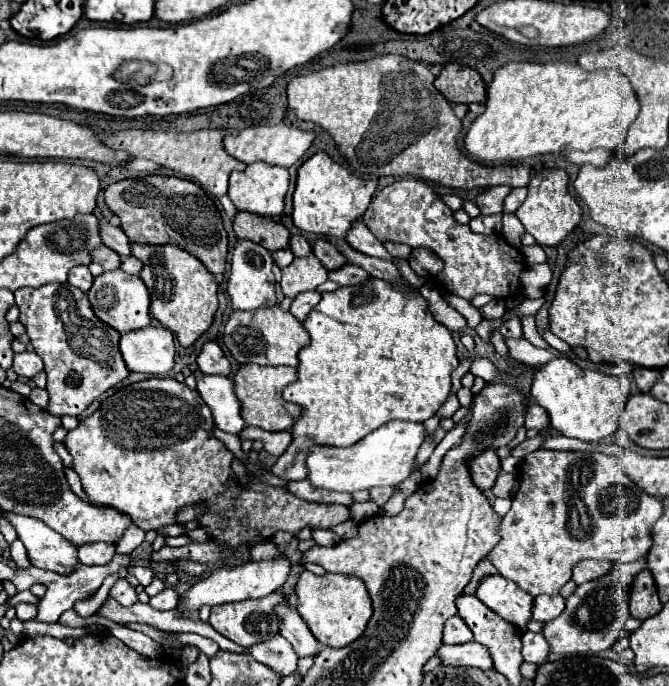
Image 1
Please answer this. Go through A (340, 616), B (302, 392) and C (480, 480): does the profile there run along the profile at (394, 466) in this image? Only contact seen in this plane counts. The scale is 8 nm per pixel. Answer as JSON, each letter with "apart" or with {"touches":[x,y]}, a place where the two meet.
{"A":"apart","B":{"touches":[356,441]},"C":"apart"}

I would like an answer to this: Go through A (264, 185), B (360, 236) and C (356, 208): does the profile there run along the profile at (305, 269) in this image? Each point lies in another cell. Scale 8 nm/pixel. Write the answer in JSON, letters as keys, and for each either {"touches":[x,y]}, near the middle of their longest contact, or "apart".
{"A":"apart","B":"apart","C":"apart"}

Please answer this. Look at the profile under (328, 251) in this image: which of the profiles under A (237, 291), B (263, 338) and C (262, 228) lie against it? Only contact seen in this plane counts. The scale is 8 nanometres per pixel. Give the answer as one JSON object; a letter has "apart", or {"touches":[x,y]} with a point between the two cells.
{"A":"apart","B":"apart","C":"apart"}

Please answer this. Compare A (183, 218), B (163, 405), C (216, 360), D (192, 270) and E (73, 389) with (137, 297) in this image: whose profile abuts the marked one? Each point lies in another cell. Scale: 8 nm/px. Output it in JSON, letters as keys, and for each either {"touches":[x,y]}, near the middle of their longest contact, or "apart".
{"A":"apart","B":"apart","C":"apart","D":{"touches":[148,292]},"E":{"touches":[98,316]}}

